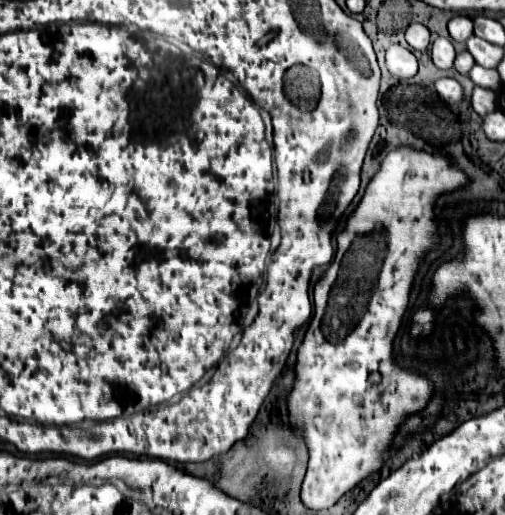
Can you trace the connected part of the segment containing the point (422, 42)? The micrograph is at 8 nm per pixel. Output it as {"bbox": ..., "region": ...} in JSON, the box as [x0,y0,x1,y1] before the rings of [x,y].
{"bbox":[406,23,430,51],"region":[[[412,23],[406,29],[406,41],[416,51],[426,51],[430,45],[430,31],[422,23]]]}

